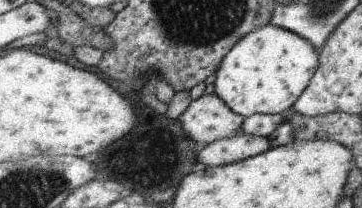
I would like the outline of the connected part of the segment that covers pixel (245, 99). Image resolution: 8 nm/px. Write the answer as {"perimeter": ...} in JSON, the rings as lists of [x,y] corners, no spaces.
{"perimeter":[[[269,23],[244,35],[225,54],[214,72],[217,78],[213,83],[213,93],[218,95],[233,113],[244,118],[253,114],[286,114],[314,77],[315,70],[318,69],[318,53],[316,47],[299,34]]]}

